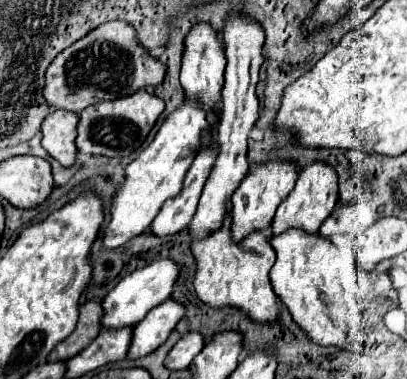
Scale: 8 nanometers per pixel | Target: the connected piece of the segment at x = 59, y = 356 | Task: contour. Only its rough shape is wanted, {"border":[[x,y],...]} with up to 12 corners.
{"border":[[82,305],[74,333],[56,345],[48,361],[66,361],[100,333],[102,305]]}

